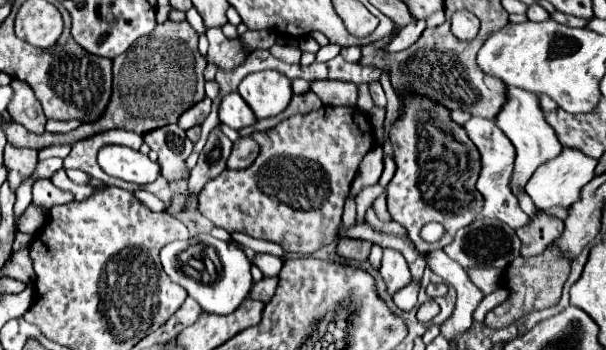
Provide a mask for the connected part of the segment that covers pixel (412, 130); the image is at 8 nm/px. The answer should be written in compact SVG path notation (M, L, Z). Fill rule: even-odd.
M422 95L400 97L398 117L390 127L390 141L398 169L386 187L388 213L392 221L408 231L420 253L426 255L434 249L444 249L454 239L454 233L460 227L470 225L482 211L484 199L476 189L478 171L482 167L478 149L470 143L466 129L452 121L446 107L430 103L428 99L422 99ZM430 221L438 221L446 229L444 237L436 243L424 243L420 239L420 229Z

